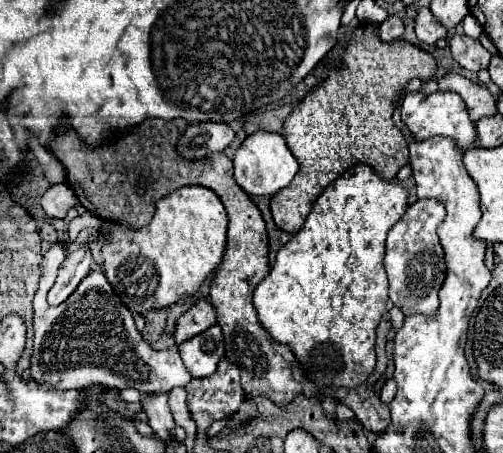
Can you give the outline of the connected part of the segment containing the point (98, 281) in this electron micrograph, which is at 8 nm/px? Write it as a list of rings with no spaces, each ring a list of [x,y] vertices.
[[[90,271],[90,275],[78,285],[78,289],[76,289],[62,305],[58,305],[58,307],[50,307],[50,305],[46,303],[46,293],[40,291],[40,287],[38,287],[36,297],[34,297],[34,355],[32,355],[32,363],[30,363],[30,373],[32,373],[32,379],[34,379],[34,381],[38,379],[38,383],[48,383],[48,385],[52,385],[54,389],[86,389],[86,387],[94,387],[94,385],[100,385],[100,387],[106,387],[106,389],[134,387],[134,389],[138,389],[140,393],[148,393],[148,395],[150,395],[150,393],[168,393],[168,391],[174,389],[174,387],[186,387],[186,383],[192,379],[192,375],[188,373],[186,365],[182,363],[182,357],[178,355],[178,347],[176,347],[176,345],[172,345],[172,347],[168,347],[168,349],[162,349],[162,351],[154,351],[154,349],[142,339],[142,335],[138,333],[138,329],[136,329],[136,325],[134,325],[132,313],[124,307],[124,303],[118,299],[118,295],[114,295],[114,289],[112,289],[110,283],[106,281],[104,273],[100,273],[100,271]]]

